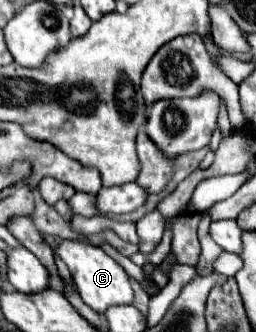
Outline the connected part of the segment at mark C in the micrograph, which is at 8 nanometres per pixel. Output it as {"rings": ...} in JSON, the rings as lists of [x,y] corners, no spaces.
{"rings":[[[62,240],[56,248],[56,254],[62,258],[62,262],[68,266],[78,290],[80,290],[80,298],[84,300],[84,304],[88,304],[92,310],[100,312],[106,310],[108,306],[114,304],[130,304],[134,294],[132,294],[132,286],[128,280],[128,274],[124,272],[124,268],[110,258],[102,248],[84,242],[84,240]]]}

